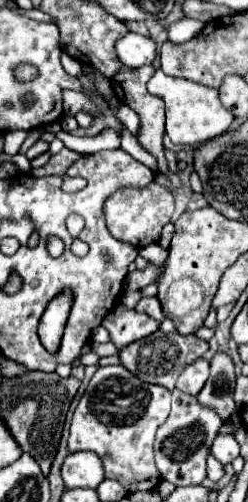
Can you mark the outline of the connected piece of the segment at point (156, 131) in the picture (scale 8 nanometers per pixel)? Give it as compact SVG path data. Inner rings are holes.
M125 66L121 67L121 74L117 74L115 76L115 82L119 82L121 84L121 88L123 88L123 94L125 94L125 104L127 106L131 106L137 114L139 114L139 118L141 118L141 130L139 130L139 142L157 158L157 162L159 162L159 170L161 173L167 174L169 178L171 178L171 182L175 188L181 188L183 186L181 180L178 176L175 176L172 172L169 172L167 162L165 162L165 156L163 156L163 134L165 134L165 104L161 102L161 98L157 98L157 96L151 96L149 92L147 92L147 82L149 82L149 78L153 76L153 66L143 66L143 68L137 68L137 70L131 70L131 72L123 72L125 70L131 70Z

